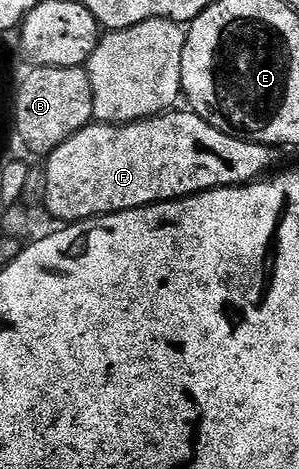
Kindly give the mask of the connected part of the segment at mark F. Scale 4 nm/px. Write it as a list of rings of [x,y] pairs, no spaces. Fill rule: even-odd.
[[[169,110],[159,116],[151,116],[148,120],[136,120],[132,124],[102,124],[93,122],[82,130],[78,130],[62,146],[58,146],[53,152],[47,153],[48,165],[42,168],[44,173],[44,203],[43,207],[56,222],[79,222],[82,220],[94,220],[97,216],[109,216],[115,212],[125,212],[131,208],[144,208],[147,204],[164,204],[168,200],[180,200],[184,196],[193,196],[199,192],[209,192],[215,188],[233,188],[239,184],[251,184],[271,173],[277,167],[275,147],[258,142],[250,142],[242,138],[234,138],[206,122],[201,116],[197,116],[191,110]]]

